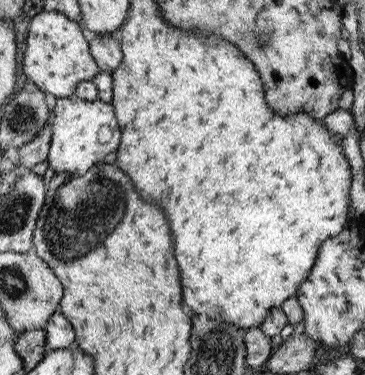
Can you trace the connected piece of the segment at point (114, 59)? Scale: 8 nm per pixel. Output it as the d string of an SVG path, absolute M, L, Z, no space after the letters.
M118 33L88 35L88 49L98 71L111 73L121 62Z

